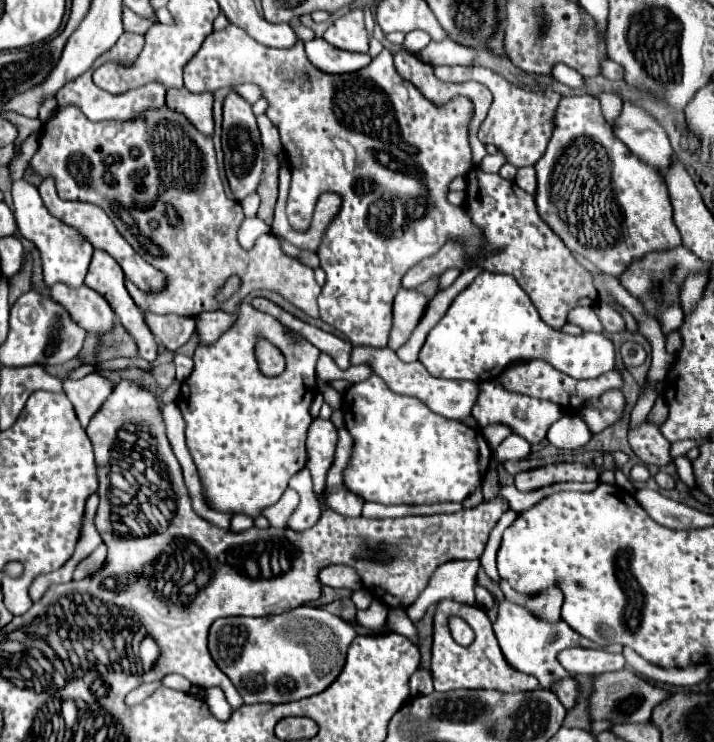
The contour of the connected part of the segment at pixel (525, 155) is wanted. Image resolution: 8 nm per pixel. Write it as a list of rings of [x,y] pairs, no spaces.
[[[461,65],[461,67],[435,67],[435,75],[441,77],[441,81],[479,81],[489,91],[493,93],[493,102],[487,119],[481,123],[479,137],[485,145],[495,145],[505,159],[515,165],[515,167],[525,167],[525,165],[535,165],[549,143],[551,135],[551,121],[553,113],[557,109],[557,103],[561,99],[559,93],[545,89],[545,91],[527,91],[523,87],[517,87],[509,83],[505,77],[499,73],[493,73],[487,67],[477,67],[477,65]]]

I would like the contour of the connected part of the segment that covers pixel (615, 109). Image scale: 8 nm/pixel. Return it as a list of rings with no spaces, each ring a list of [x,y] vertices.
[[[601,93],[599,101],[601,101],[601,107],[603,107],[603,115],[611,123],[621,113],[621,103],[623,103],[621,97],[617,93]]]

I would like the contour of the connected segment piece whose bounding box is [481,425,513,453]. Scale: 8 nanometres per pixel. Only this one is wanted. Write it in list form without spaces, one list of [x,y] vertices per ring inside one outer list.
[[[489,425],[489,427],[481,429],[481,431],[483,431],[483,437],[489,441],[489,447],[493,449],[493,453],[495,453],[497,445],[499,445],[505,437],[513,435],[513,429],[507,427],[507,425]]]

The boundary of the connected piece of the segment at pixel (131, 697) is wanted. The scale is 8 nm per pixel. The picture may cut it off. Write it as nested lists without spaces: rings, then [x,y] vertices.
[[[153,681],[153,683],[145,683],[145,685],[141,685],[141,687],[137,687],[137,689],[133,689],[129,695],[127,695],[127,705],[137,705],[137,703],[141,703],[141,701],[145,701],[151,693],[155,693],[157,689],[161,687],[161,681]]]

